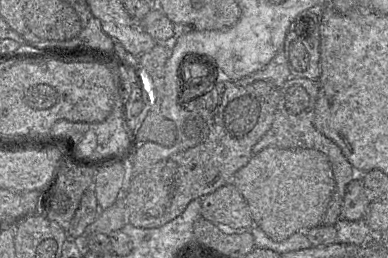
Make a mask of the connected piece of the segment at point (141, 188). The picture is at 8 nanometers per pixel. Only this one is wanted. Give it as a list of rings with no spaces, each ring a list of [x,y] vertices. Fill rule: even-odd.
[[[229,79],[218,81],[216,90],[204,95],[204,102],[195,104],[195,96],[190,96],[189,90],[200,87],[199,83],[183,85],[179,102],[187,110],[199,112],[209,126],[209,134],[205,141],[197,146],[179,152],[163,159],[134,175],[129,180],[129,188],[125,195],[127,219],[130,224],[138,228],[157,228],[178,217],[189,203],[199,197],[205,197],[228,182],[234,174],[244,167],[253,156],[254,145],[271,128],[277,104],[279,89],[271,83],[256,81],[247,86],[237,86]]]

